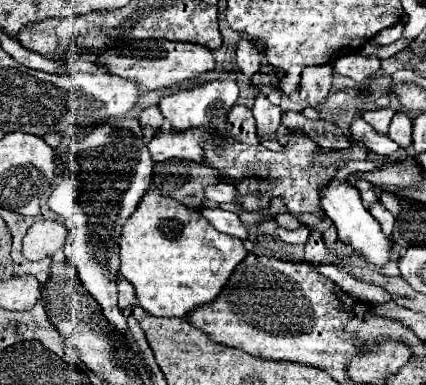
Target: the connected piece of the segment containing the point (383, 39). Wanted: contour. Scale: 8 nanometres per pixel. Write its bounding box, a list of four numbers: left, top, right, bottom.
[373,22,403,46]

